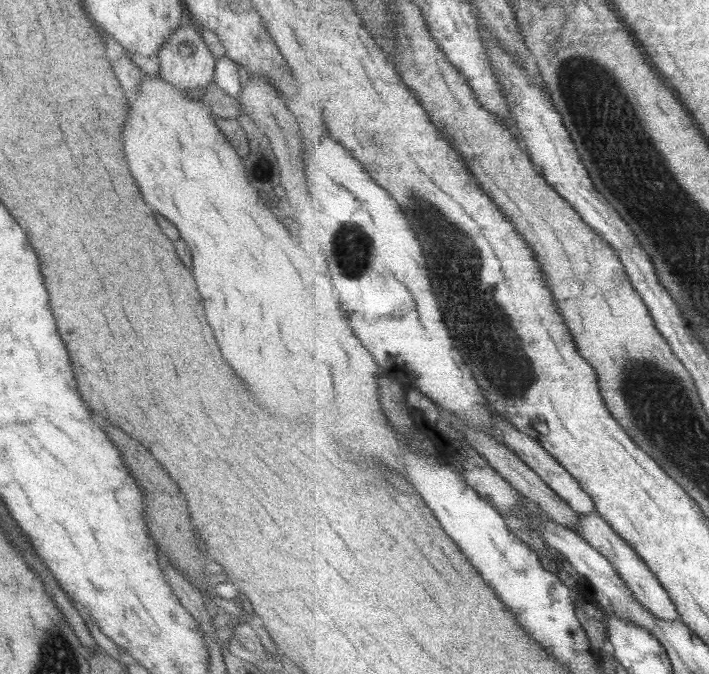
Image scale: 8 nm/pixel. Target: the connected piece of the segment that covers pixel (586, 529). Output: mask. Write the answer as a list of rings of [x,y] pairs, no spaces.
[[[594,511],[591,515],[581,515],[580,525],[577,532],[589,543],[593,548],[603,553],[607,560],[618,569],[619,576],[626,581],[626,585],[634,593],[634,597],[649,611],[661,620],[675,622],[680,620],[678,608],[675,606],[674,600],[671,600],[670,593],[659,582],[658,576],[647,566],[642,556],[619,536],[618,532],[611,528],[611,525],[599,515],[599,512]]]

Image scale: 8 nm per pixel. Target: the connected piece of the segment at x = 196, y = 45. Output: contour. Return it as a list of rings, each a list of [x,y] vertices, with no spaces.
[[[184,20],[175,32],[164,40],[156,56],[159,61],[158,75],[173,88],[191,93],[205,88],[212,81],[216,58],[200,39],[199,29],[191,22]]]

